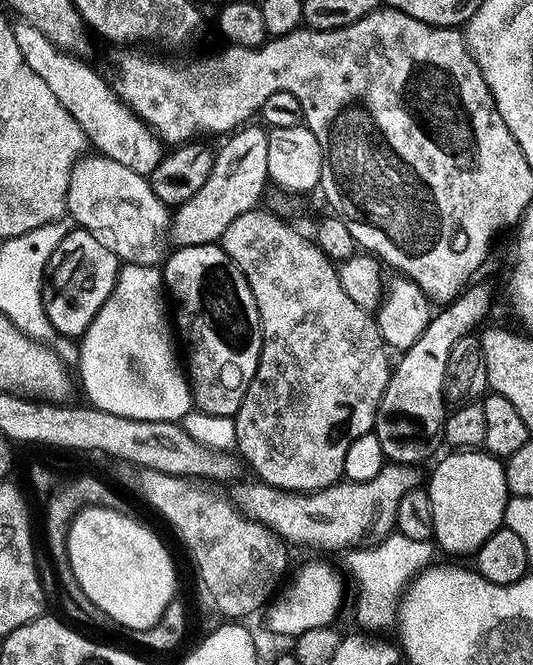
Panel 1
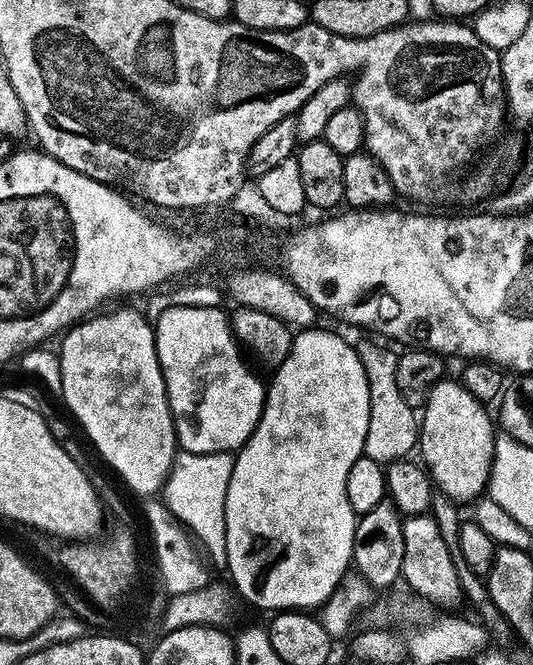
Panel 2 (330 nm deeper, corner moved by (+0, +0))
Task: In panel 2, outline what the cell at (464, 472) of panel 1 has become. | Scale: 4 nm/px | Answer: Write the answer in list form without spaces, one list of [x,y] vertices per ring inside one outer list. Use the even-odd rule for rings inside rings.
[[[456,378],[439,380],[424,402],[422,415],[418,420],[419,459],[428,469],[433,485],[439,491],[441,488],[452,500],[472,502],[485,495],[492,473],[494,446],[498,439],[493,417],[492,420],[488,417],[488,411]]]

